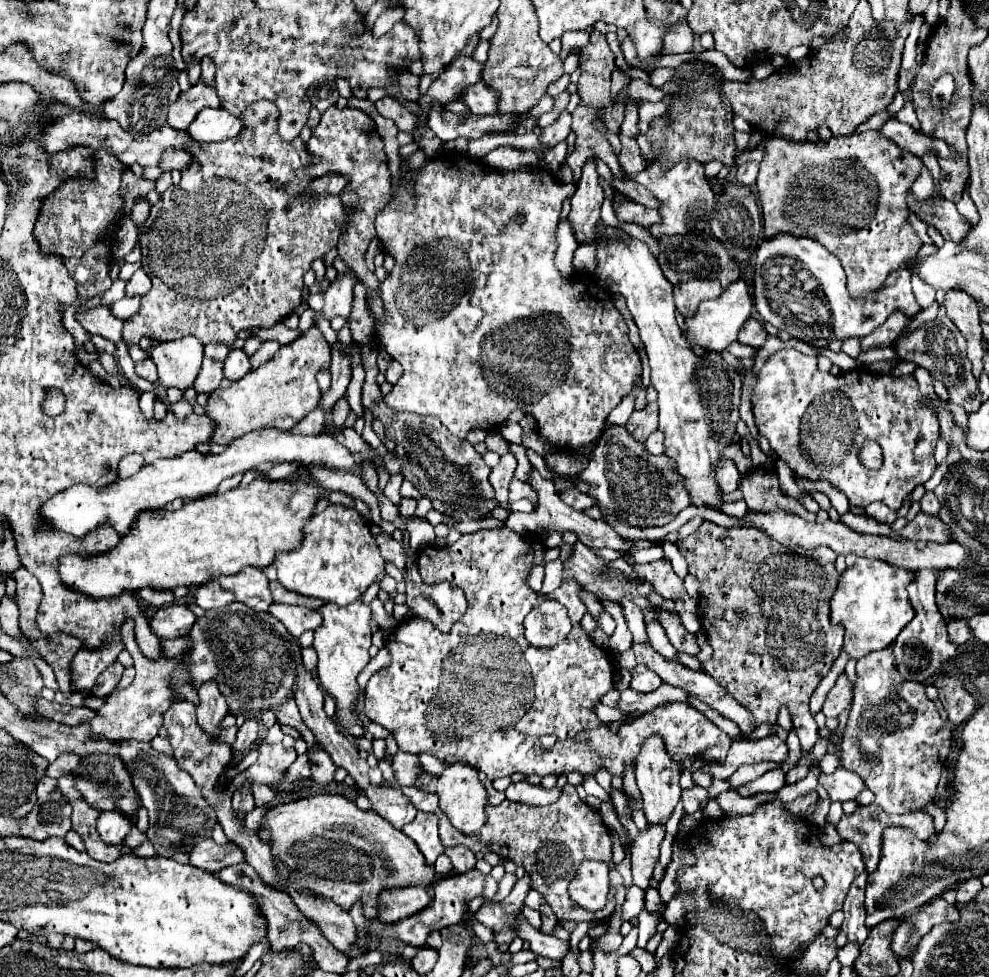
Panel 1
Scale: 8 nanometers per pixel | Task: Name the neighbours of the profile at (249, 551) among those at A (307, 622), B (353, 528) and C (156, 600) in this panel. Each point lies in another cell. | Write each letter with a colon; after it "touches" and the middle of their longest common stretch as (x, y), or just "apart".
A: apart
B: touches (300, 546)
C: touches (155, 588)

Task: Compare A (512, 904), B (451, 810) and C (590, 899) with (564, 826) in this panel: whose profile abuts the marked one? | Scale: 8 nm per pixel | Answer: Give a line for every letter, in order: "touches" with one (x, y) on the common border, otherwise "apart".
A: touches (530, 879)
B: touches (485, 814)
C: touches (576, 872)

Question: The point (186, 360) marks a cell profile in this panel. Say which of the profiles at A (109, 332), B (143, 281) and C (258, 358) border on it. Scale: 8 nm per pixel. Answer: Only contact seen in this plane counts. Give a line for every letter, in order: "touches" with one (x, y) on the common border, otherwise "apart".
A: apart
B: apart
C: apart

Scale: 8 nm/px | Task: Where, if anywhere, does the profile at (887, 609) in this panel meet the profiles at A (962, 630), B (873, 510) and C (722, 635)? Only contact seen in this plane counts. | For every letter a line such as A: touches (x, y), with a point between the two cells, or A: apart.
A: apart
B: apart
C: touches (830, 614)

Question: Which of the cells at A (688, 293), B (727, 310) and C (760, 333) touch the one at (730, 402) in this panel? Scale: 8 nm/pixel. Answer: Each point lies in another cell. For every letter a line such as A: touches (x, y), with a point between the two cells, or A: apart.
A: touches (673, 298)
B: touches (687, 339)
C: apart

